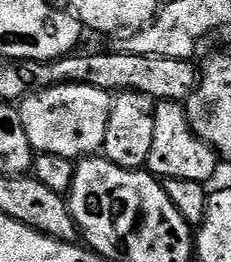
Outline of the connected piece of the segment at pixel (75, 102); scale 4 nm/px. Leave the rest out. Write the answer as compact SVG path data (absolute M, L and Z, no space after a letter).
M56 84L42 89L44 92L28 94L18 105L21 114L21 126L25 126L25 134L29 137L29 146L37 154L58 154L61 158L69 158L76 162L96 155L105 142L105 126L109 126L109 110L111 109L112 93L97 90L97 86L84 84Z

